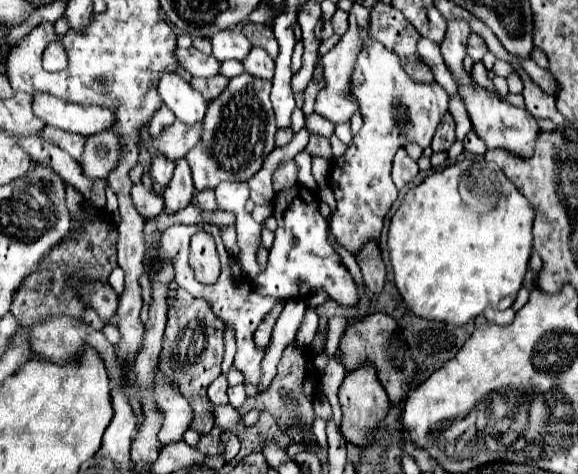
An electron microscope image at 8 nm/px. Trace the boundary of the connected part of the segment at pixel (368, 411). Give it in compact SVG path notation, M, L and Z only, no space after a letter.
M362 363L358 369L346 373L338 389L338 399L342 405L342 435L354 445L366 445L366 431L370 431L388 411L388 395L384 393L372 363Z

